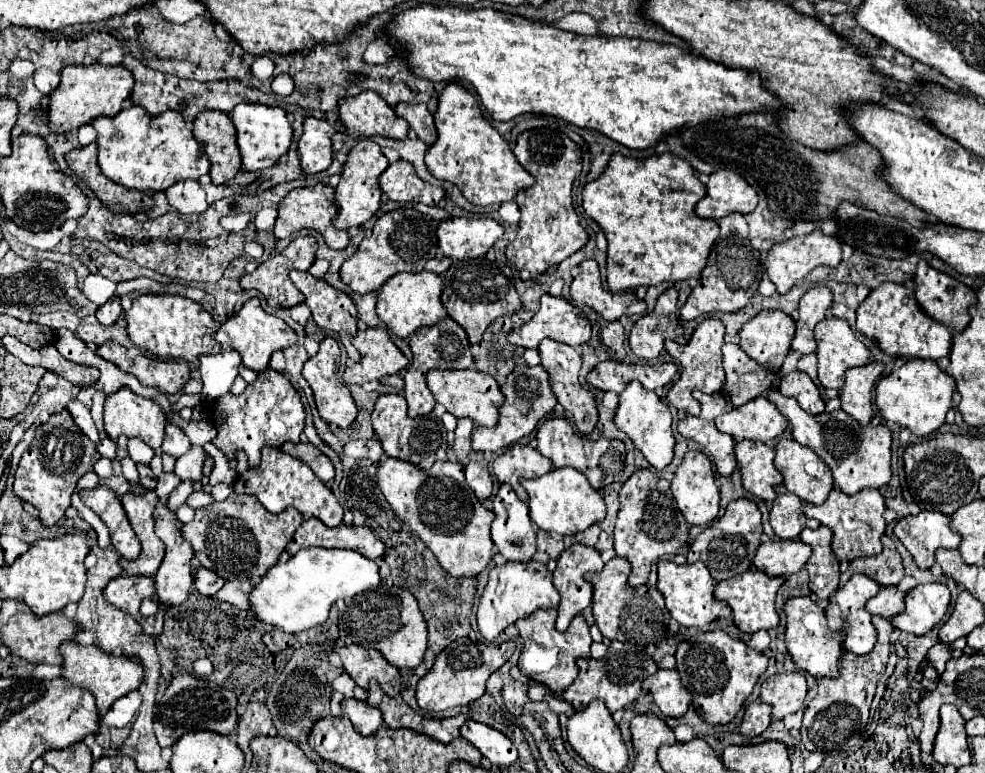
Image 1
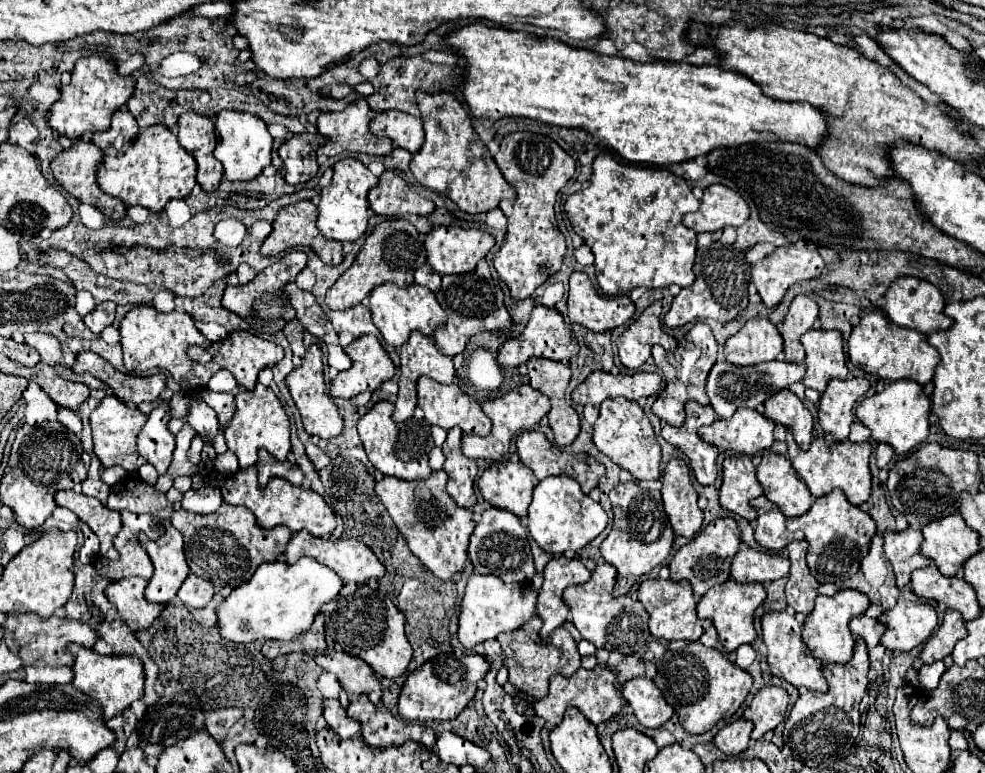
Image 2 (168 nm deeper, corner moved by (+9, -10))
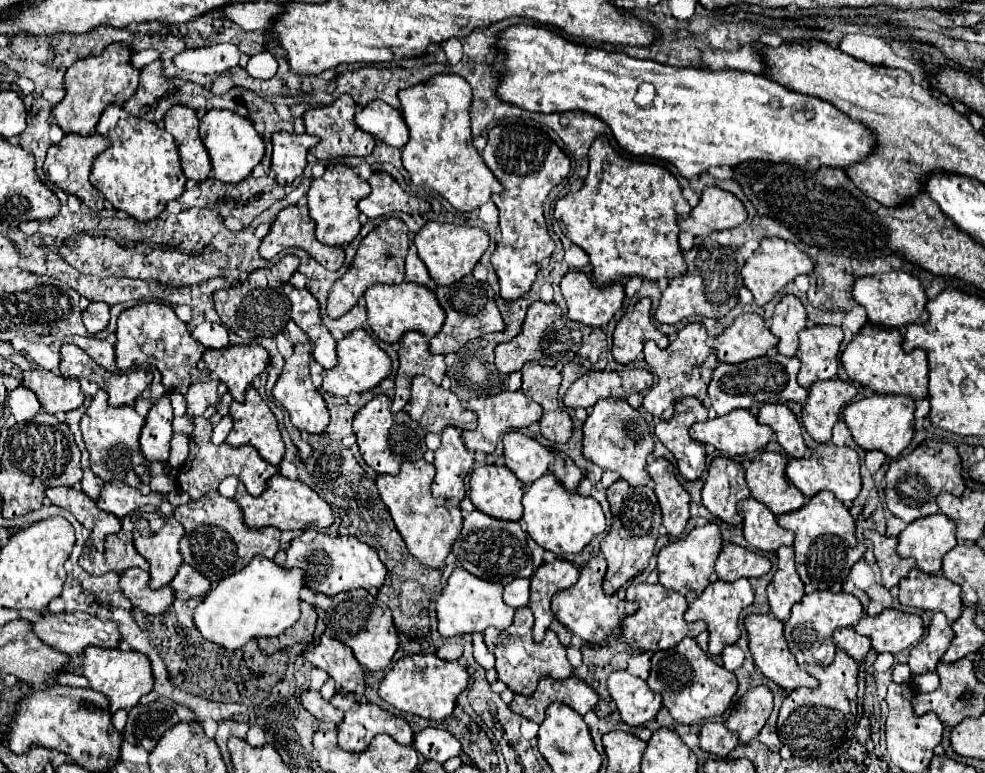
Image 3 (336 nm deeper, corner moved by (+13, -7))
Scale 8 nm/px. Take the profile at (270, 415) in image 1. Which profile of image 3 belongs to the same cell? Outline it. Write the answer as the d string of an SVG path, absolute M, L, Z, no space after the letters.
M252 386L246 390L244 402L232 402L230 414L234 418L234 428L230 430L226 444L236 448L252 444L268 464L278 466L284 456L278 422Z

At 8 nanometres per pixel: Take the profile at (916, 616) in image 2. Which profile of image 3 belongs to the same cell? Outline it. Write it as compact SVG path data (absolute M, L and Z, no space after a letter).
M882 610L878 616L864 616L854 630L862 636L870 636L874 652L898 654L922 638L924 626L916 614Z

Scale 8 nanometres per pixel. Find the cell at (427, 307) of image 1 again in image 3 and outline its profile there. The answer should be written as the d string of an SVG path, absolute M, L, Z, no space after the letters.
M402 282L394 286L374 284L366 290L364 300L366 300L366 310L368 310L368 326L382 342L394 344L402 338L404 332L410 332L410 330L416 330L424 334L426 338L432 338L434 334L442 330L444 310L440 308L436 294L428 286L414 284L414 282Z

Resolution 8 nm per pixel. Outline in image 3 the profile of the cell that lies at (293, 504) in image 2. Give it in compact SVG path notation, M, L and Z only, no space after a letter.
M274 474L270 478L270 486L260 496L250 496L242 484L238 484L234 500L238 502L244 524L248 528L262 528L262 526L274 526L278 530L304 530L308 526L316 526L318 530L324 530L334 524L334 514L330 506L304 482L300 480L288 480L280 474Z

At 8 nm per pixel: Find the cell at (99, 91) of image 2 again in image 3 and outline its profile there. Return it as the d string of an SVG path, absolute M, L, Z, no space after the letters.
M118 42L118 44L110 44L100 56L90 56L90 58L82 58L80 62L74 62L68 70L66 70L66 96L60 104L54 106L52 116L54 122L68 134L80 134L80 136L90 136L104 112L106 106L110 104L122 104L126 102L138 88L138 76L140 70L132 66L130 62L132 50Z

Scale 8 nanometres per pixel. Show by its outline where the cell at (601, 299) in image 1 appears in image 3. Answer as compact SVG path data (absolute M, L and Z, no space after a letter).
M568 272L560 288L568 304L568 318L586 326L606 326L624 300L624 286L620 282L594 286L584 272Z

